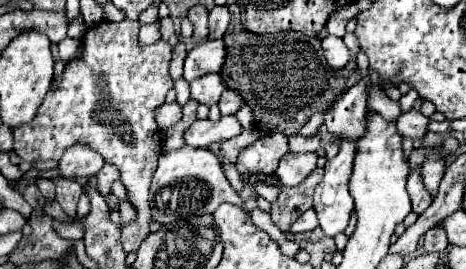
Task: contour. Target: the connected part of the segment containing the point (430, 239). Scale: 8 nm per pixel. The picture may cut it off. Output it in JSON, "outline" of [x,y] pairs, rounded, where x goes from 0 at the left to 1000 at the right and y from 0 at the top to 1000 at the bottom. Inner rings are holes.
{"outline":[[[929,844],[912,866],[908,881],[908,918],[916,941],[925,933],[938,933],[938,941],[951,941],[959,918],[964,918],[964,896],[955,881],[955,859],[946,844]]]}

